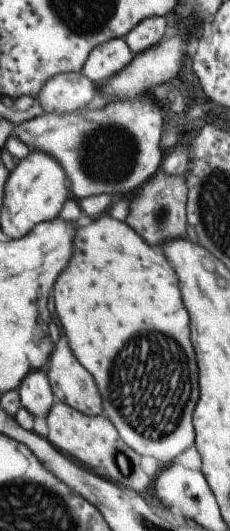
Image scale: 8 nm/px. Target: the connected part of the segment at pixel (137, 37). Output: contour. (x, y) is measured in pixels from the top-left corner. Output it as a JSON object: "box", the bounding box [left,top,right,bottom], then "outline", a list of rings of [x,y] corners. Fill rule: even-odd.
{"box":[123,16,168,54],"outline":[[[163,16],[145,18],[132,27],[123,37],[132,54],[156,46],[168,32]]]}

